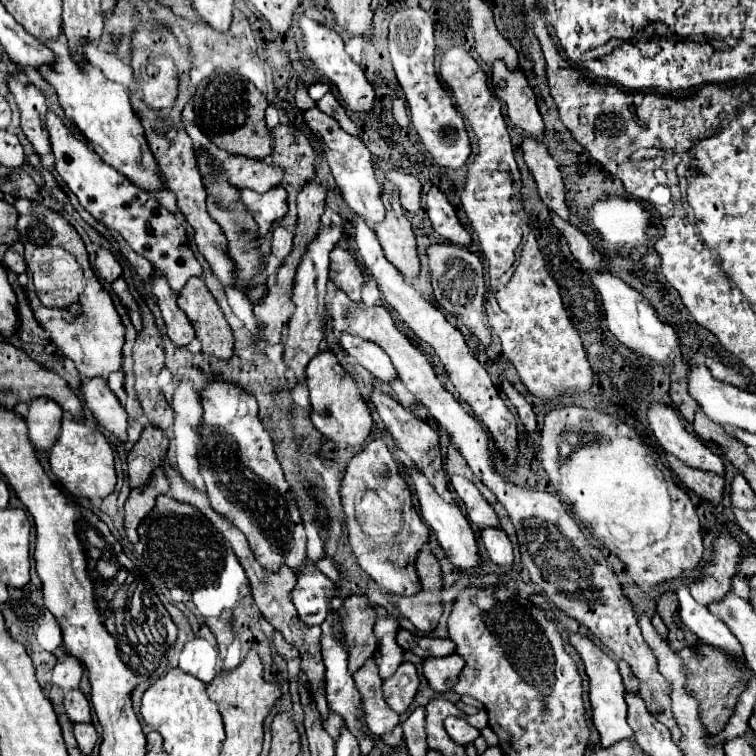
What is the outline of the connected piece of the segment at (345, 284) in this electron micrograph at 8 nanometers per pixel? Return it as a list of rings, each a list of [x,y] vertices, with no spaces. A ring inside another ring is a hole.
[[[336,246],[332,252],[330,252],[330,280],[336,284],[336,288],[340,288],[342,292],[346,292],[348,298],[352,300],[360,300],[360,288],[364,284],[364,276],[362,276],[362,270],[360,266],[356,264],[354,256]]]

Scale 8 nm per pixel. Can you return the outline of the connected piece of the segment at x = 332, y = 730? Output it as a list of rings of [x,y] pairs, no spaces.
[[[329,710],[329,716],[323,726],[328,734],[330,734],[334,740],[337,740],[343,727],[343,720],[337,713]]]

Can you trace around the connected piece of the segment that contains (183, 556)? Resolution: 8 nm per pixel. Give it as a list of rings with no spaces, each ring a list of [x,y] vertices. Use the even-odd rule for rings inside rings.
[[[158,496],[154,510],[138,526],[140,544],[144,546],[146,566],[168,586],[180,586],[184,590],[198,590],[212,586],[224,564],[228,544],[220,538],[220,532],[212,528],[210,520],[192,504],[172,500],[170,496]]]

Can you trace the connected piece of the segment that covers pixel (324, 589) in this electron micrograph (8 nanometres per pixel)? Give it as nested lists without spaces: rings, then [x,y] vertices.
[[[306,564],[298,574],[298,584],[292,590],[292,602],[304,624],[322,624],[330,614],[330,602],[334,600],[336,586],[314,564]]]

